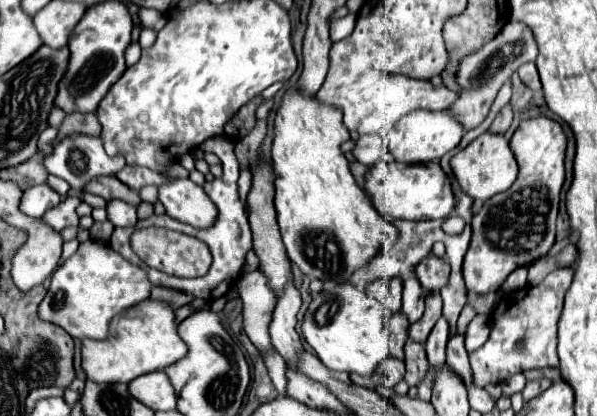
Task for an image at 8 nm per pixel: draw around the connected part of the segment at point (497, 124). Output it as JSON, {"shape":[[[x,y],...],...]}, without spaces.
{"shape":[[[505,105],[505,107],[497,113],[497,117],[495,117],[495,121],[491,123],[489,131],[493,131],[493,133],[505,133],[505,131],[509,129],[511,121],[513,121],[513,109],[511,109],[511,105]]]}

